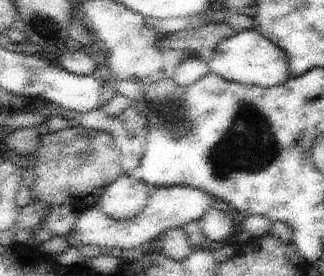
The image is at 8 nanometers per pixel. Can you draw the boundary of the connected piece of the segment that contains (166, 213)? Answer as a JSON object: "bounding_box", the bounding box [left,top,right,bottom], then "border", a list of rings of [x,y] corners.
{"bounding_box":[65,186,215,249],"border":[[[171,186],[151,190],[151,197],[144,210],[130,220],[116,220],[105,215],[99,205],[82,212],[75,222],[71,233],[65,237],[69,246],[80,247],[104,247],[131,249],[144,246],[153,240],[160,239],[170,229],[184,228],[192,221],[199,221],[211,208],[215,198],[206,191],[192,188],[191,186]]]}

